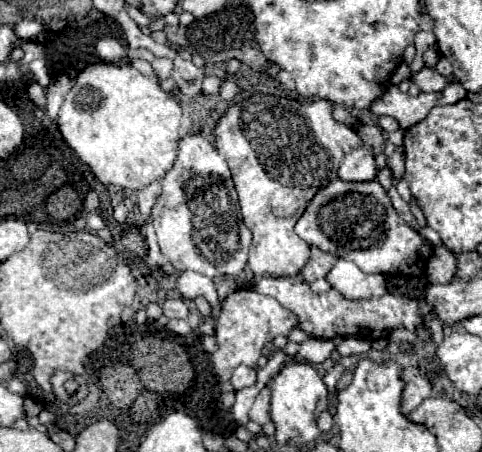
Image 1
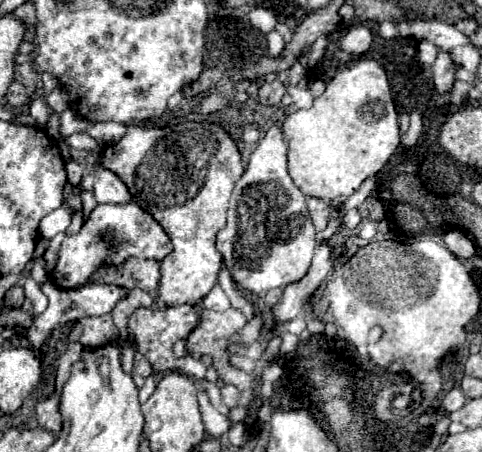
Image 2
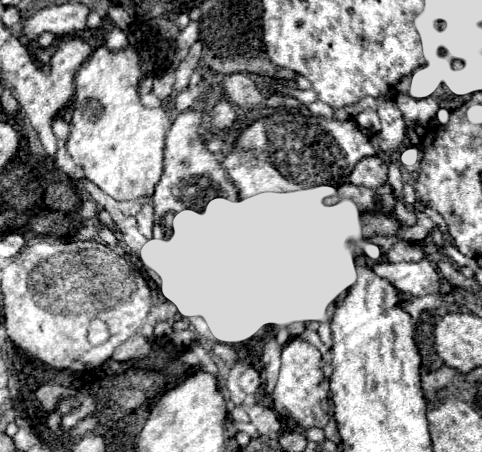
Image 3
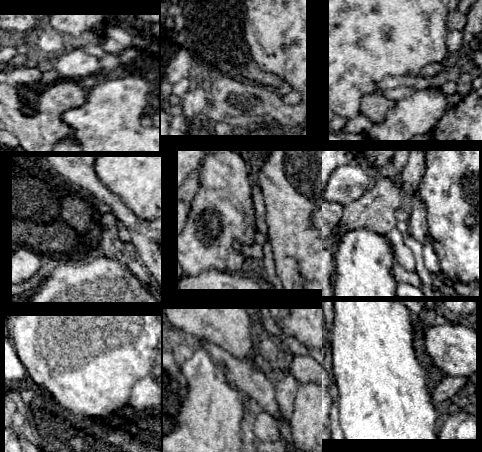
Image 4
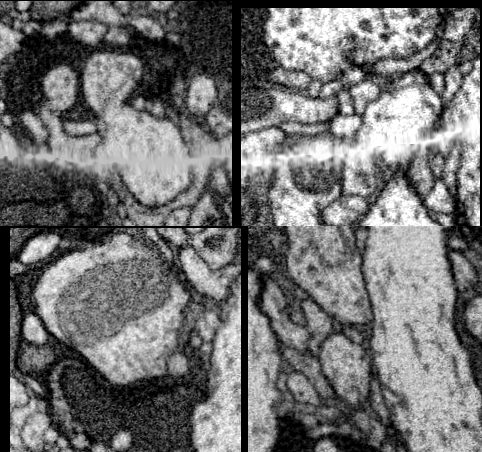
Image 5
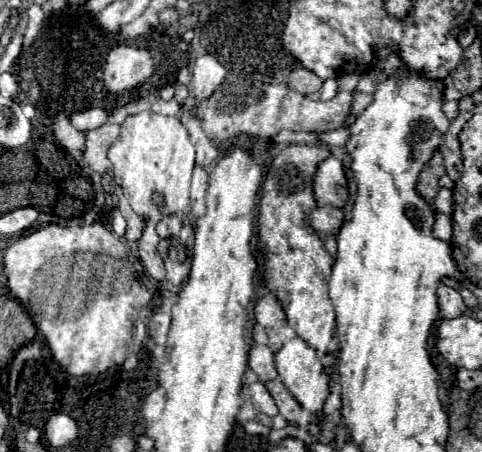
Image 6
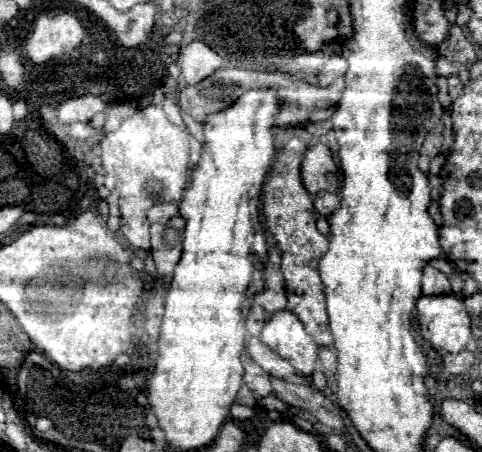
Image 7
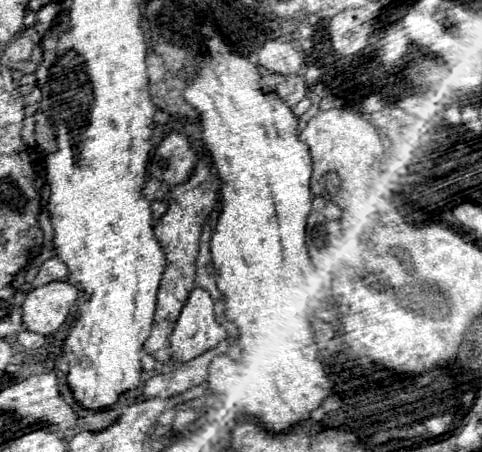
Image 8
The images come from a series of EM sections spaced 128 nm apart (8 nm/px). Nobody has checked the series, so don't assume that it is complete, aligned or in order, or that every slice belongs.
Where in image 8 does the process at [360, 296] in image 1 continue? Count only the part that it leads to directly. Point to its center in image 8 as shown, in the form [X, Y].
[53, 270]

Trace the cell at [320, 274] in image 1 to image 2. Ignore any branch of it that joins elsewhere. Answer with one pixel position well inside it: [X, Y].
[145, 274]

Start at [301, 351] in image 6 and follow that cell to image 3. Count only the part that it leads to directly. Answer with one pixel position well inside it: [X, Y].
[303, 393]

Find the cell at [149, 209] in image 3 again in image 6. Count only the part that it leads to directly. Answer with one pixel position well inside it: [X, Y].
[169, 228]

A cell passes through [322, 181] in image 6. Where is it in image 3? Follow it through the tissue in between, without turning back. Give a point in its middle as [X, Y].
[371, 173]

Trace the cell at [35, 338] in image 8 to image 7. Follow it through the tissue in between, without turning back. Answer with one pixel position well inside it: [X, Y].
[457, 364]

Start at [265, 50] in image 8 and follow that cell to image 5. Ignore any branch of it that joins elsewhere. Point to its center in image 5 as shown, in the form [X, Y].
[202, 93]

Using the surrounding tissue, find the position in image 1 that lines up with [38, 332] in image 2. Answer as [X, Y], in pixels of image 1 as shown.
[433, 308]

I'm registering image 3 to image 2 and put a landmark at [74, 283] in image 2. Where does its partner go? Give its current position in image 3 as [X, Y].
[405, 260]

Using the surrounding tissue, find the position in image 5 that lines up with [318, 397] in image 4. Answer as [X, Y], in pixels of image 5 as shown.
[349, 354]

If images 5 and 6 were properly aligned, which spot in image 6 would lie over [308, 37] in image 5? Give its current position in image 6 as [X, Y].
[318, 43]

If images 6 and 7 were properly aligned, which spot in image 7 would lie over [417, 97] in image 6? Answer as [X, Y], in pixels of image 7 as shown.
[404, 75]

